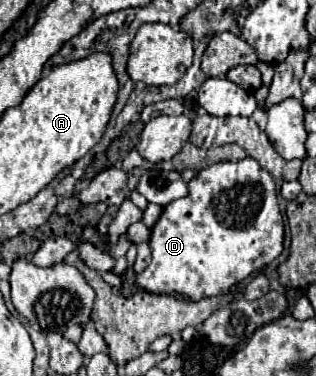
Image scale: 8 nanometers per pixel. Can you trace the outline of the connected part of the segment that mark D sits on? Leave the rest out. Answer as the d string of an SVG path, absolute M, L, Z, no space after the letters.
M254 158L240 162L216 162L190 180L190 194L170 202L150 234L152 262L138 274L138 286L152 294L172 294L192 302L224 296L250 274L262 270L282 254L284 220L278 208L274 178Z

